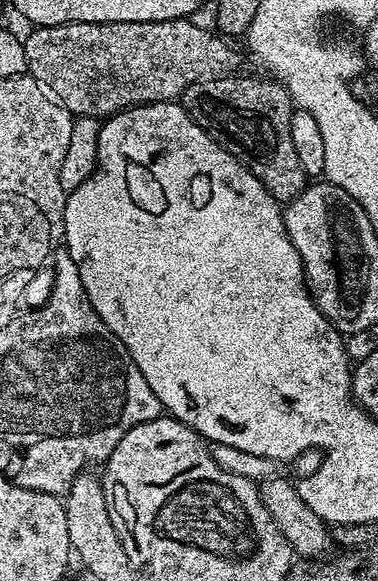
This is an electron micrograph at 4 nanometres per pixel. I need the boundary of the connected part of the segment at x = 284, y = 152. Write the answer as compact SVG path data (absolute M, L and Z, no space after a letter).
M224 75L193 83L181 96L183 109L217 143L229 151L249 170L275 200L286 203L307 188L309 178L297 159L293 138L289 136L289 119L293 102L285 86L270 76L239 77Z

